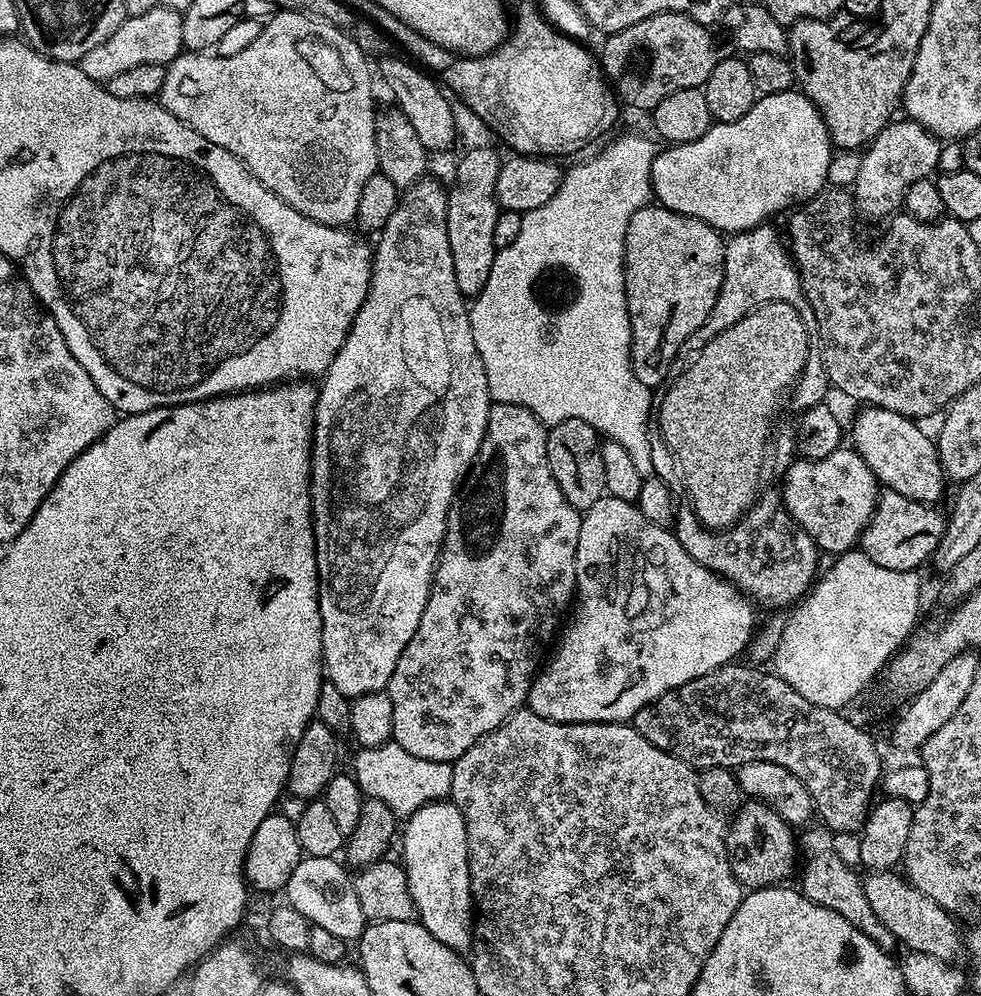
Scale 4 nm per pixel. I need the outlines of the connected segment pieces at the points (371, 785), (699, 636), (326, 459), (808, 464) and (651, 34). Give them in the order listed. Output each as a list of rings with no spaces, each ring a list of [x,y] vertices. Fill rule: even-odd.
[[[395,742],[377,748],[360,748],[352,760],[350,775],[356,779],[365,797],[384,802],[398,818],[413,816],[422,806],[443,800],[452,790],[452,764],[430,762],[402,750]]]
[[[607,494],[601,496],[598,502],[594,502],[594,506],[587,508],[580,518],[574,612],[575,608],[576,621],[573,622],[572,629],[555,641],[556,649],[553,650],[549,660],[547,657],[542,671],[533,680],[526,701],[526,706],[534,714],[563,724],[622,724],[631,721],[635,712],[642,710],[642,706],[654,702],[662,694],[681,688],[686,682],[702,678],[702,674],[733,663],[739,657],[736,655],[739,652],[741,655],[747,649],[758,624],[758,619],[756,620],[755,614],[752,613],[753,601],[737,590],[733,584],[728,583],[724,577],[716,575],[694,558],[690,558],[690,554],[686,554],[686,550],[678,542],[675,531],[669,530],[663,524],[650,522],[650,518],[642,515],[633,501],[614,498]]]
[[[431,178],[419,180],[417,184],[403,189],[396,201],[394,214],[390,214],[386,226],[379,229],[380,241],[374,244],[368,297],[350,326],[346,342],[342,342],[334,362],[330,362],[328,371],[319,381],[316,393],[316,417],[312,427],[312,529],[316,539],[316,569],[320,579],[324,671],[327,683],[338,686],[338,690],[350,698],[385,691],[394,674],[394,666],[398,666],[402,650],[406,650],[410,638],[414,638],[414,630],[418,630],[418,622],[422,622],[422,610],[426,610],[426,602],[430,598],[432,576],[436,573],[440,548],[444,544],[448,511],[486,434],[490,407],[486,370],[482,366],[478,346],[474,346],[474,330],[470,330],[468,317],[469,305],[458,290],[458,278],[454,274],[454,254],[450,254],[450,238],[446,230],[447,205],[445,185]]]
[[[842,446],[826,458],[793,459],[782,477],[784,509],[810,534],[821,553],[843,554],[859,545],[860,535],[876,508],[878,481],[866,462],[851,447]]]
[[[659,12],[626,30],[618,30],[607,37],[598,59],[604,76],[619,103],[632,108],[651,110],[674,90],[703,89],[710,70],[714,70],[718,53],[712,45],[713,33],[703,24],[677,12]]]

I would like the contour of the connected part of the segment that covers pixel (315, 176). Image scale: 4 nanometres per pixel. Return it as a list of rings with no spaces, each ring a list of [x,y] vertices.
[[[280,10],[265,24],[268,25],[241,52],[232,52],[229,56],[212,56],[216,54],[209,54],[207,51],[181,51],[180,55],[166,67],[166,82],[162,82],[158,103],[167,112],[174,114],[174,118],[178,118],[183,124],[202,134],[202,138],[234,154],[252,171],[254,178],[262,182],[262,186],[266,186],[274,195],[282,198],[282,202],[294,206],[298,214],[306,214],[306,218],[314,222],[335,228],[351,225],[351,220],[353,223],[360,211],[360,199],[362,190],[366,190],[366,182],[370,182],[370,178],[378,172],[378,150],[376,149],[378,107],[376,108],[376,100],[372,97],[374,72],[372,68],[368,69],[369,57],[364,55],[364,52],[342,29],[336,28],[333,24],[327,24],[324,20],[318,20],[314,16],[303,16],[301,12]]]

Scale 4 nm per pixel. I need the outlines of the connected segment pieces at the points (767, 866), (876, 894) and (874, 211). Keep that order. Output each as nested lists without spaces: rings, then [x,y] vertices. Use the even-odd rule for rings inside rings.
[[[752,798],[741,803],[738,811],[731,817],[726,835],[730,866],[745,889],[783,885],[787,881],[784,879],[792,871],[792,875],[797,871],[798,836],[793,825],[787,824],[774,809],[768,808],[759,800]]]
[[[892,870],[869,871],[863,877],[866,902],[870,902],[870,910],[874,910],[878,922],[894,934],[897,942],[905,944],[908,952],[921,952],[949,962],[955,961],[955,956],[962,952],[962,932],[956,929],[957,921],[952,913],[938,906],[934,898],[926,898],[926,894],[909,884],[903,875],[895,874]]]
[[[907,118],[893,119],[863,149],[864,157],[856,168],[856,185],[850,188],[855,211],[868,220],[883,221],[891,217],[903,205],[906,190],[914,186],[914,182],[929,179],[937,171],[941,147],[941,141],[918,122]]]

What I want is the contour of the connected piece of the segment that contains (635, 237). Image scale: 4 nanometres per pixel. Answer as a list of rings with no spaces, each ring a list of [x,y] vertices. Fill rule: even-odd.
[[[663,206],[639,208],[630,218],[624,243],[624,285],[632,331],[632,369],[638,382],[647,388],[659,389],[659,384],[663,385],[669,379],[668,371],[673,371],[682,342],[710,318],[710,310],[714,310],[722,286],[725,243],[725,237],[706,222]]]

